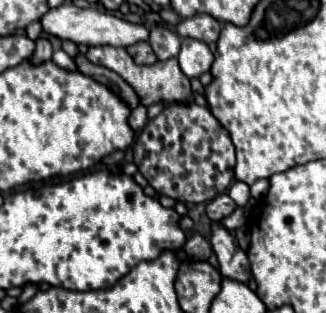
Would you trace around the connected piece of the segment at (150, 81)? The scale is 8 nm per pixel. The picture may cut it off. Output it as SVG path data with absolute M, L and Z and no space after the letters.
M107 45L107 47L89 47L87 59L91 63L95 63L95 65L103 65L103 67L115 71L117 75L121 75L135 89L135 93L139 95L143 107L149 107L149 105L155 105L155 103L163 103L167 107L167 105L181 103L187 97L191 97L189 79L187 79L187 75L183 75L183 71L181 71L181 67L179 67L175 57L167 59L167 61L157 61L155 65L137 65L131 59L131 55L127 53L125 47Z

